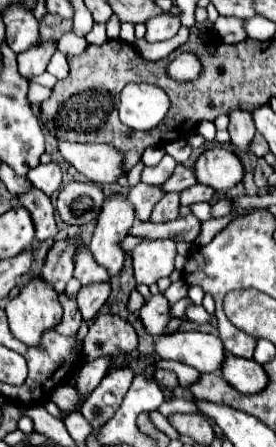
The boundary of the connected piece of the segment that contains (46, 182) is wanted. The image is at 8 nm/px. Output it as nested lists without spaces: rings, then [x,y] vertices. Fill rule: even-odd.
[[[48,163],[48,165],[38,165],[34,169],[30,169],[30,173],[26,175],[30,179],[30,183],[38,189],[42,189],[46,195],[52,195],[60,183],[62,183],[62,171],[56,163]]]

